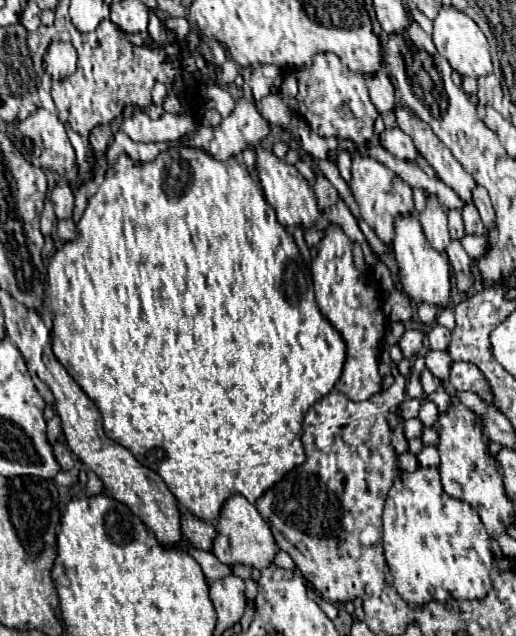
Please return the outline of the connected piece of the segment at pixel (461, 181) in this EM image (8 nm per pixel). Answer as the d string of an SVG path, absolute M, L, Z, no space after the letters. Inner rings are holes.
M401 105L395 107L397 125L411 135L417 151L433 165L435 173L443 183L447 183L465 203L471 203L471 191L475 187L475 179L461 167L461 163L451 155L451 151L439 141L439 137L423 123L419 117L411 115L411 111Z

